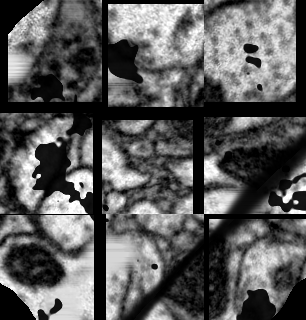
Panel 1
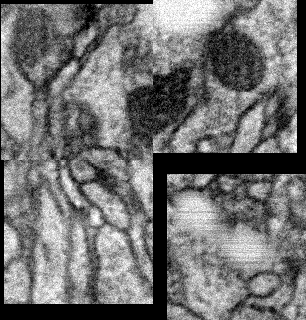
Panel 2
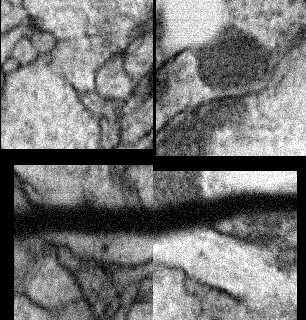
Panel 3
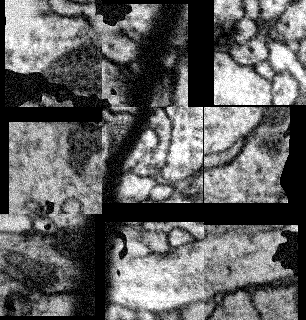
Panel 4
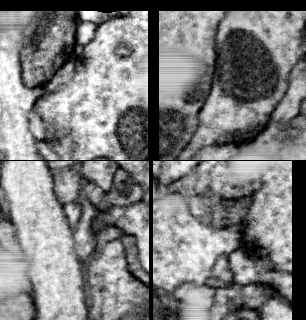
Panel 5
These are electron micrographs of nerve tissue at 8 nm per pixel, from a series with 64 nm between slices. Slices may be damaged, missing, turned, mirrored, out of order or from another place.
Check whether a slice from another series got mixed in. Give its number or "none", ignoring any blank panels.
1

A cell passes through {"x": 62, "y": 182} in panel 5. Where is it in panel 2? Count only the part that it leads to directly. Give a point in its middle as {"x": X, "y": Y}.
{"x": 80, "y": 170}

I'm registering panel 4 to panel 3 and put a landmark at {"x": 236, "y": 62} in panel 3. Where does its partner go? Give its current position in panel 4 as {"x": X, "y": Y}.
{"x": 76, "y": 77}

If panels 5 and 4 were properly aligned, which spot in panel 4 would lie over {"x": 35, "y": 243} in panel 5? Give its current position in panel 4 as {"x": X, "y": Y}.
{"x": 206, "y": 280}

